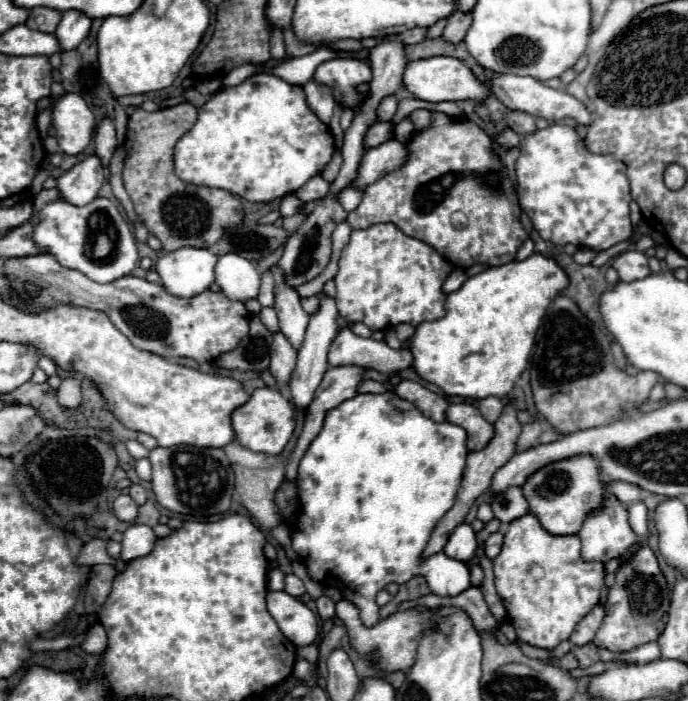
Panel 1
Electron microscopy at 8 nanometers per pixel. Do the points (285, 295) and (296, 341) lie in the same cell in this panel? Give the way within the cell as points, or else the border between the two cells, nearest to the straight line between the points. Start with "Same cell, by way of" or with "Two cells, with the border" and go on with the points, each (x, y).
Same cell, by way of (288, 318)

